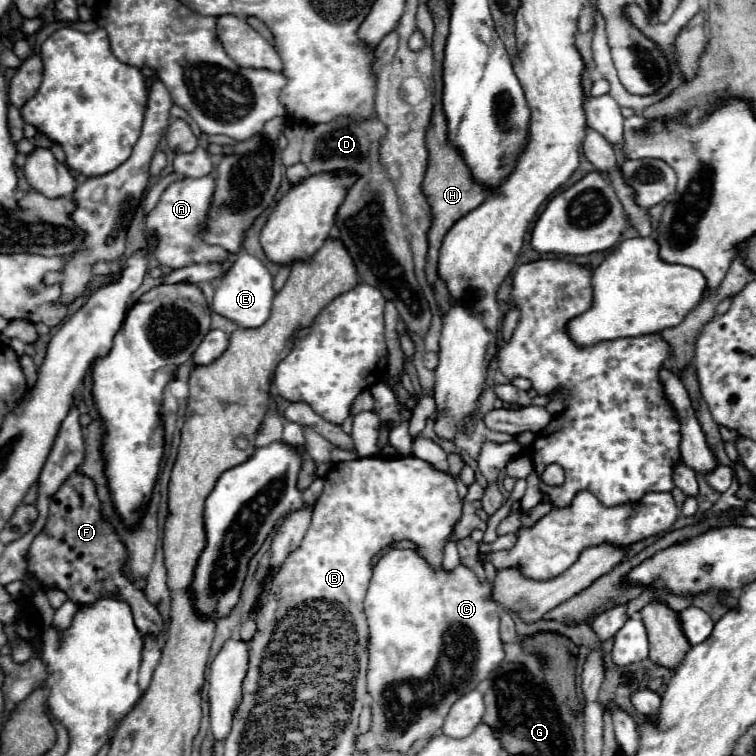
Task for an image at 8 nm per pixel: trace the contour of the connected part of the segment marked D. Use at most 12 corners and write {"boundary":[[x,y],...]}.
{"boundary":[[336,117],[304,135],[302,163],[360,175],[336,215],[362,283],[424,337],[414,273],[382,125]]}

